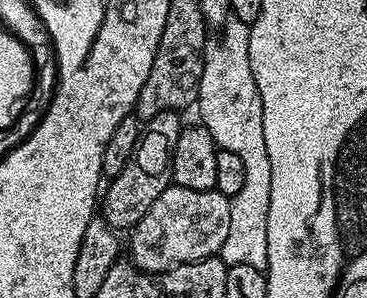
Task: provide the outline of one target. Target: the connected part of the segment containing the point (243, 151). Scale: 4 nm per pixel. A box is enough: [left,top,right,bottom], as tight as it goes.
[195,16,271,270]

